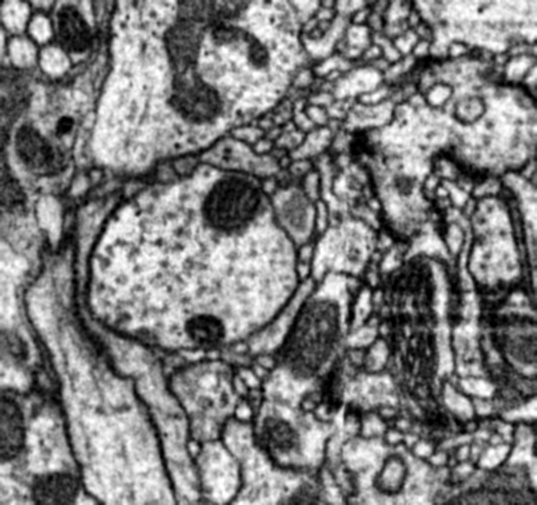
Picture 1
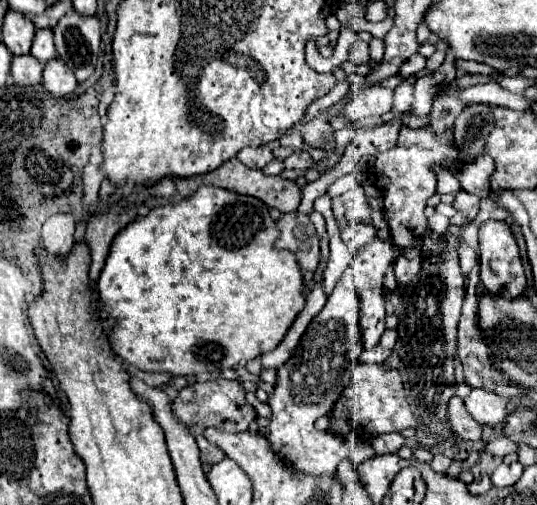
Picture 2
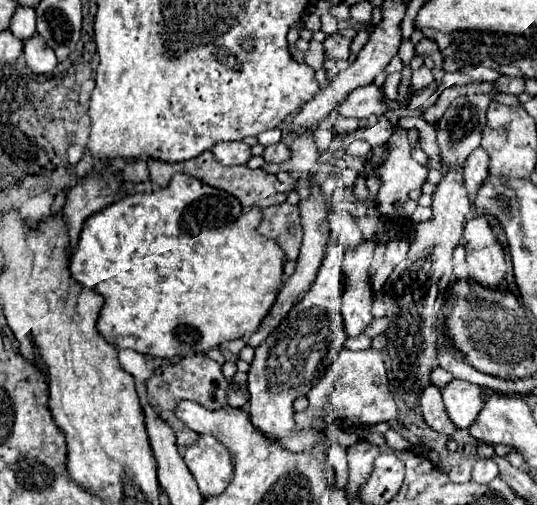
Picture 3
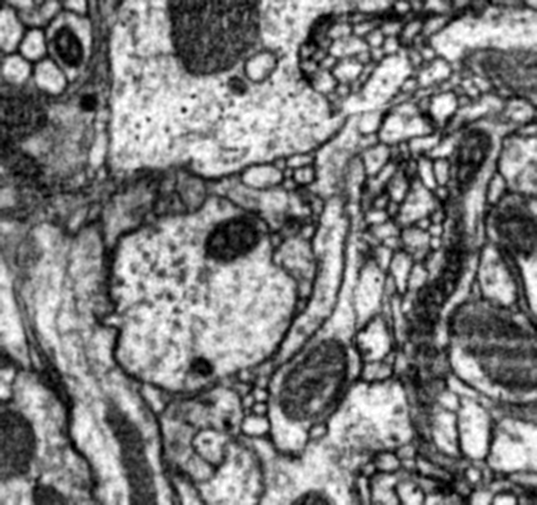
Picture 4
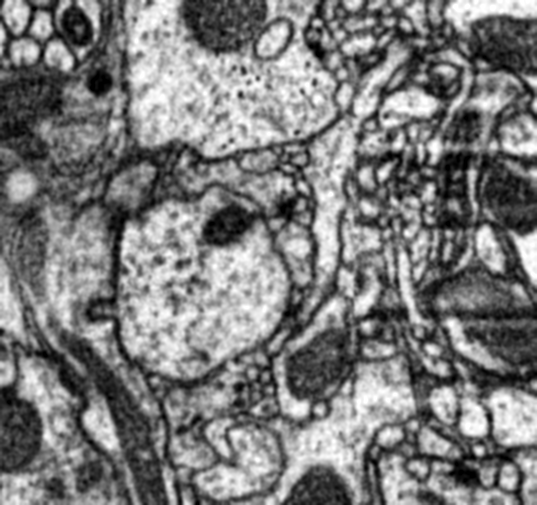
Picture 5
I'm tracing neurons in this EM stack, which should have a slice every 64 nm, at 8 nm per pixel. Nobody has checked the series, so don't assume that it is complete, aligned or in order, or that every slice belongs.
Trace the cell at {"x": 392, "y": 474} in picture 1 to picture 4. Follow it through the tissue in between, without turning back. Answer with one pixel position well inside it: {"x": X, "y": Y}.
{"x": 411, "y": 496}

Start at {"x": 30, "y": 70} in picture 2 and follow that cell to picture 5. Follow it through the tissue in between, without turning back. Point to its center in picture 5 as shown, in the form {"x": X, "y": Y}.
{"x": 24, "y": 54}

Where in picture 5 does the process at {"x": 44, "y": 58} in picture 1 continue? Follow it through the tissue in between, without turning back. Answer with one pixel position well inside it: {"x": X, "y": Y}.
{"x": 57, "y": 56}

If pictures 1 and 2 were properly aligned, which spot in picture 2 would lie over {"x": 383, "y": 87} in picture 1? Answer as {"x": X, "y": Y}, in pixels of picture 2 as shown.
{"x": 388, "y": 106}

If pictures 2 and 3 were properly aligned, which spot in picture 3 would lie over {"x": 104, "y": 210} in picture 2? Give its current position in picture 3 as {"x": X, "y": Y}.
{"x": 78, "y": 196}

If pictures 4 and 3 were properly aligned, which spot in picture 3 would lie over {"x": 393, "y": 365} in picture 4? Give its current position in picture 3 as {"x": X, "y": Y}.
{"x": 376, "y": 335}

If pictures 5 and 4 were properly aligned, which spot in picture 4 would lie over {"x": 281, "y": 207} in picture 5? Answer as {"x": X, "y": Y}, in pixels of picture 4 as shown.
{"x": 284, "y": 223}

